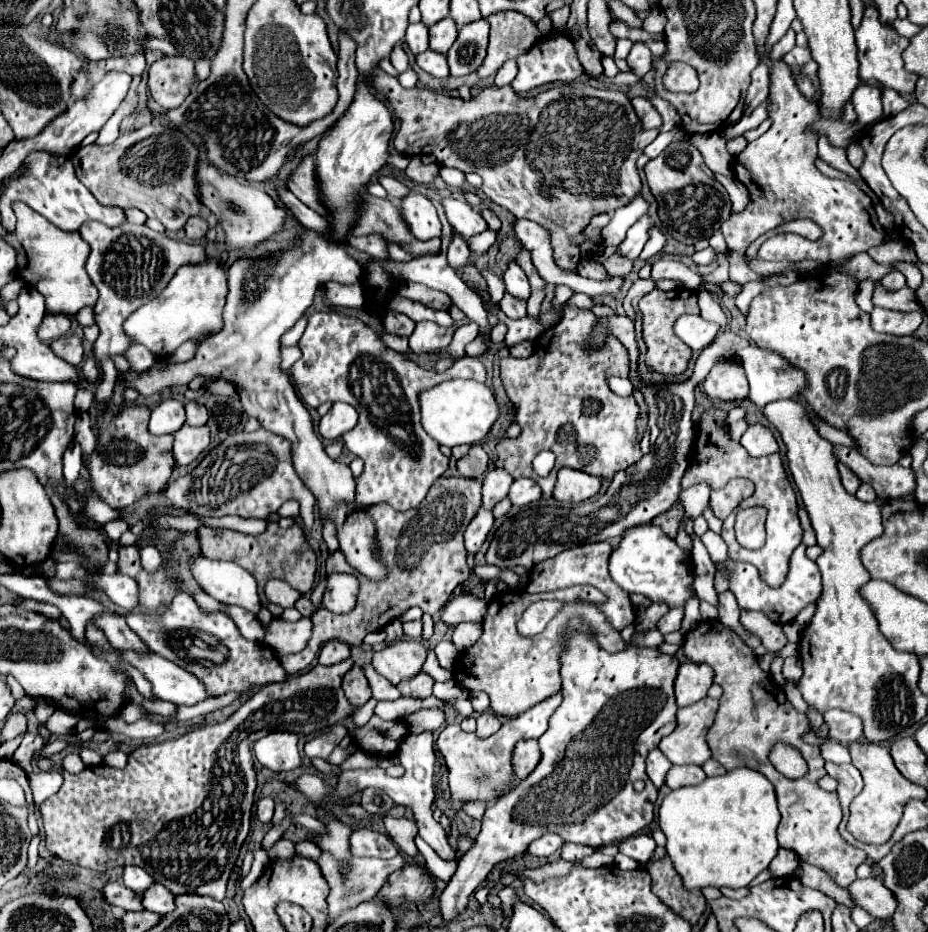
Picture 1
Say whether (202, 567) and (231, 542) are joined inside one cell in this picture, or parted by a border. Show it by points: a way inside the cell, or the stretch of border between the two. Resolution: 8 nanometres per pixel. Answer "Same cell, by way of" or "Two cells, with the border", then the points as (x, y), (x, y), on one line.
Two cells, with the border (201, 554), (204, 557), (208, 557), (208, 559), (235, 563), (246, 569), (248, 573), (251, 573), (257, 581), (257, 592), (261, 599), (261, 606)

